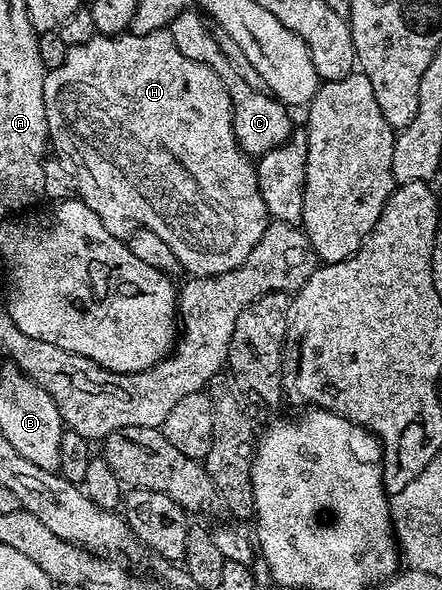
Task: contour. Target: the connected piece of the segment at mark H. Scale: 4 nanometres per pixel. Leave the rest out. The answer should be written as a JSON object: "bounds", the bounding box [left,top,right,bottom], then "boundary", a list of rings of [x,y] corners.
{"bounds":[43,29,269,277],"boundary":[[[158,29],[149,35],[133,35],[131,32],[118,35],[97,35],[80,45],[72,45],[65,55],[61,67],[46,70],[43,79],[45,95],[45,115],[47,116],[47,135],[56,154],[62,155],[75,171],[78,196],[105,223],[109,235],[126,239],[137,229],[148,229],[153,235],[169,243],[169,251],[179,260],[180,266],[193,277],[216,277],[225,271],[233,271],[249,259],[249,251],[257,247],[257,239],[265,235],[269,220],[265,199],[261,199],[261,187],[257,183],[256,162],[244,153],[235,142],[233,127],[233,107],[231,96],[225,83],[205,63],[181,55],[173,35],[167,29]]]}

